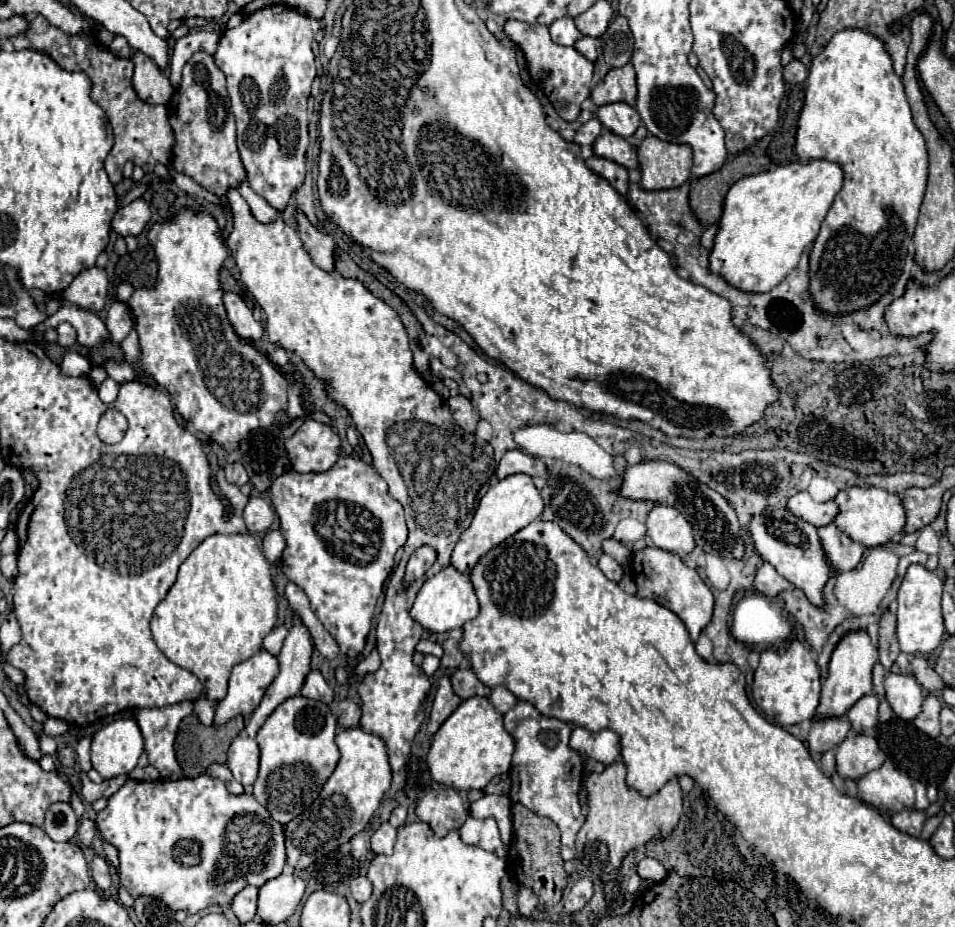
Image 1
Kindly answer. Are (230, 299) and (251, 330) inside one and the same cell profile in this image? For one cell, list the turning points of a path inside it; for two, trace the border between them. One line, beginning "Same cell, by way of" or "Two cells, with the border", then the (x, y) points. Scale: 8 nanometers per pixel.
Same cell, by way of (230, 307), (241, 329)

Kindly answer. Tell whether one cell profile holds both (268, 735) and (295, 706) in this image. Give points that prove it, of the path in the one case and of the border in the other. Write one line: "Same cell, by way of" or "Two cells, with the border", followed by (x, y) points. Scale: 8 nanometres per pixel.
Same cell, by way of (275, 722), (291, 716)

